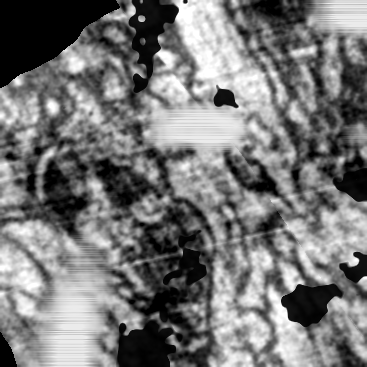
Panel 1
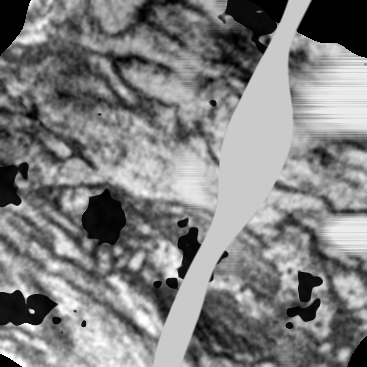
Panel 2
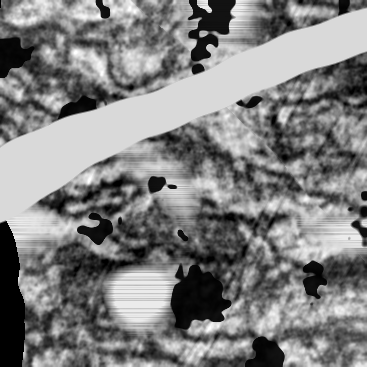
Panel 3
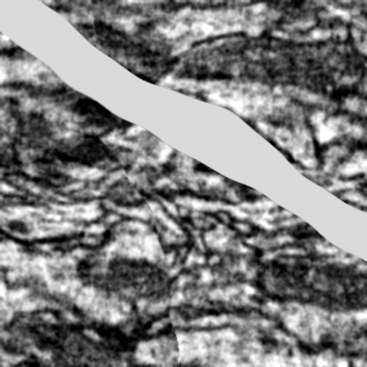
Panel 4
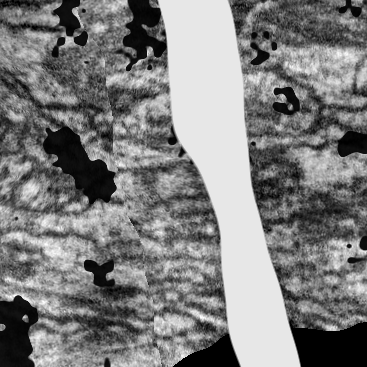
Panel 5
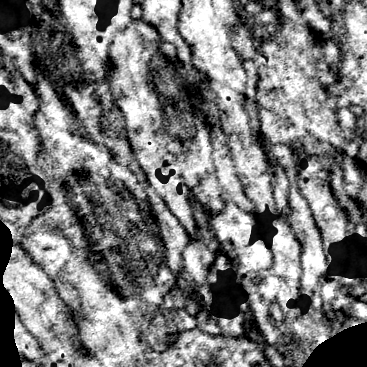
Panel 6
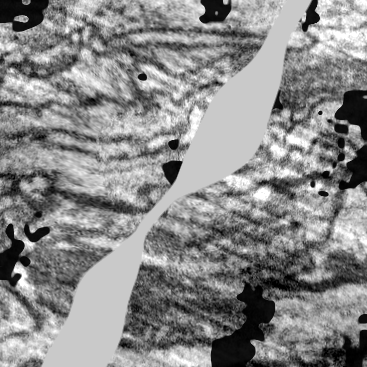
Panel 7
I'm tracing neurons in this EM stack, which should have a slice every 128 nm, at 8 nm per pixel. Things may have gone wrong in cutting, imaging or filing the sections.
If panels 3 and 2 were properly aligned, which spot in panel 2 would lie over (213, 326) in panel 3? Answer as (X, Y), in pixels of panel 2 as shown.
(102, 279)

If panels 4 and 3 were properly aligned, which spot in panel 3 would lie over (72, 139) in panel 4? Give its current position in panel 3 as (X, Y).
(123, 38)

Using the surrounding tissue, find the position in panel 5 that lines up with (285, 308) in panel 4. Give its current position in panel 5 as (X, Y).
(347, 228)

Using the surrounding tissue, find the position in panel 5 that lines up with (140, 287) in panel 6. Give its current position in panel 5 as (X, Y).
(53, 77)

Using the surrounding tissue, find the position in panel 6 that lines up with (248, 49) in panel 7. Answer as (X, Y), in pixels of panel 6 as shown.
(278, 8)

